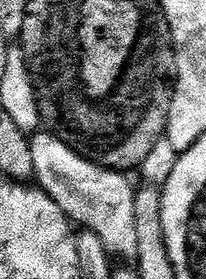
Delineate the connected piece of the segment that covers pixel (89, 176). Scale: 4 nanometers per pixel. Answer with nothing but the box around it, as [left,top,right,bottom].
[31,130,138,262]

